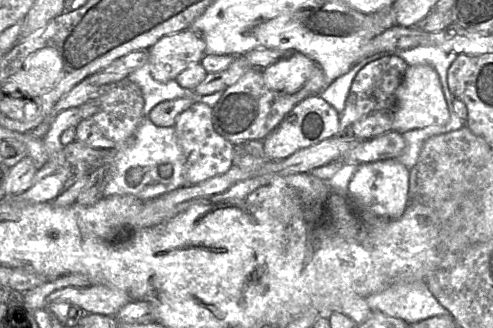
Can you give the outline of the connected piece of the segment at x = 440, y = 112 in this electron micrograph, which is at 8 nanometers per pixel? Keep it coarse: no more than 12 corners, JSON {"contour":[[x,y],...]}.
{"contour":[[430,65],[409,66],[392,129],[445,125],[449,112]]}

